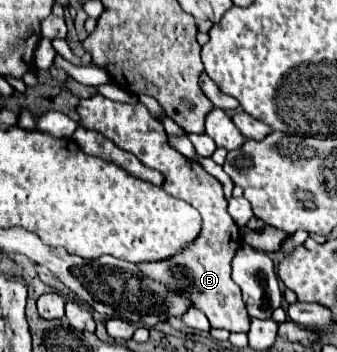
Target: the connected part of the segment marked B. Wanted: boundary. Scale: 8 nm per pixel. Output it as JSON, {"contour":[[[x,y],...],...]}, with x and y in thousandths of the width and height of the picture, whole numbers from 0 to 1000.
{"contour":[[[291,264],[267,281],[237,287],[231,327],[249,361],[297,372],[356,423],[398,435],[433,474],[481,486],[493,503],[481,537],[510,560],[558,571],[599,611],[593,673],[576,685],[576,696],[564,696],[558,713],[493,741],[415,747],[409,753],[415,770],[427,770],[439,787],[463,798],[481,798],[510,821],[552,832],[576,855],[576,872],[605,884],[629,929],[653,929],[682,946],[736,946],[742,906],[736,906],[736,889],[724,884],[718,832],[712,832],[712,815],[700,815],[700,804],[682,787],[682,747],[712,690],[712,651],[671,599],[659,526],[629,497],[617,497],[593,474],[593,463],[552,452],[546,440],[534,440],[522,423],[499,412],[481,349],[463,344],[421,293],[409,293],[404,304],[374,293],[344,293]]]}

